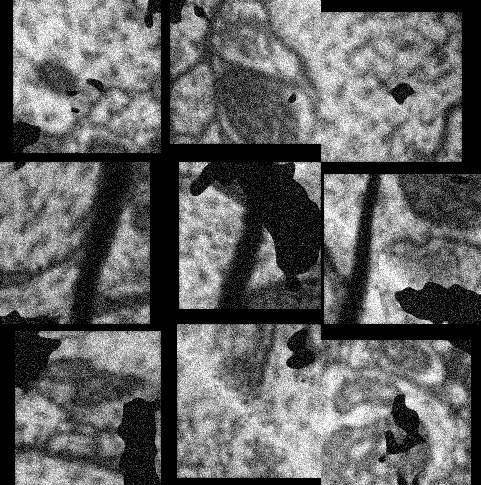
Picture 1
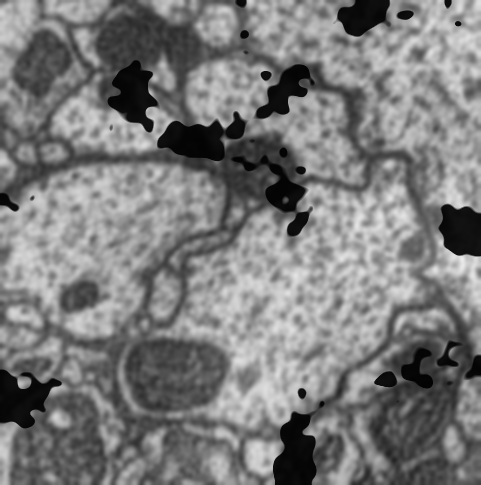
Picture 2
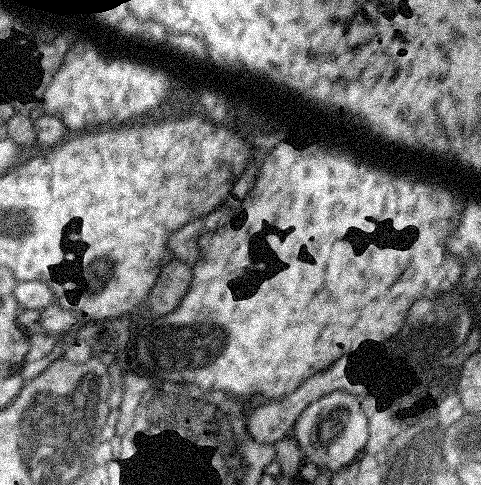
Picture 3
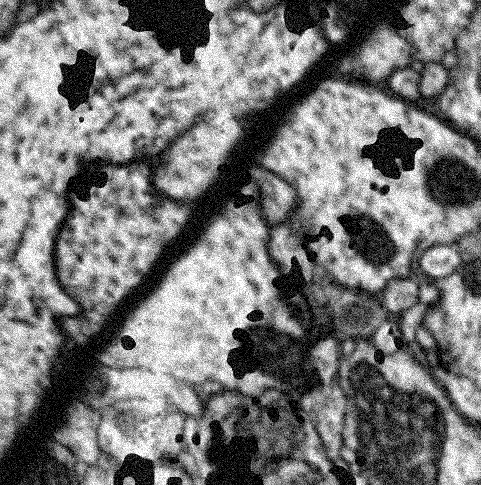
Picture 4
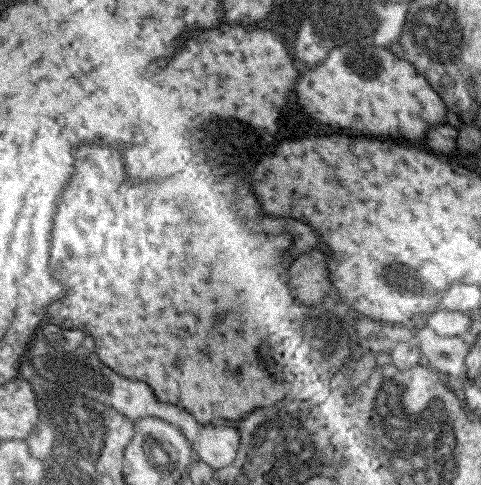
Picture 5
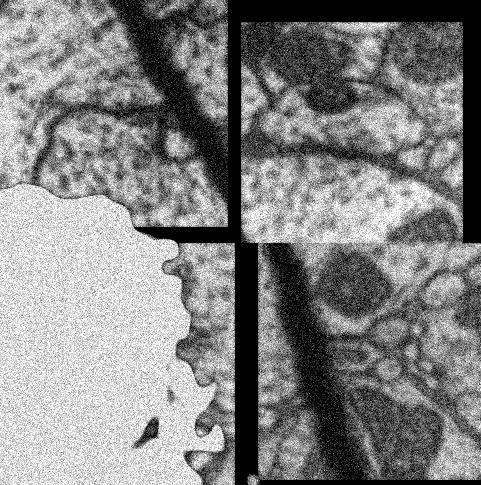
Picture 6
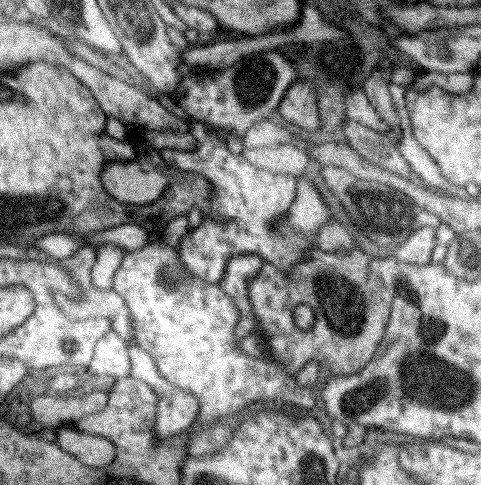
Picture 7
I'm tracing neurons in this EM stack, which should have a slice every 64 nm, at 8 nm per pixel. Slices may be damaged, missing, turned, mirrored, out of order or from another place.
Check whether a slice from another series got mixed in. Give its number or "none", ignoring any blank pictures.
7

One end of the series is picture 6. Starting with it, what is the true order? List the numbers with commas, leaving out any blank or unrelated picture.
6, 4, 3, 5, 2, 1

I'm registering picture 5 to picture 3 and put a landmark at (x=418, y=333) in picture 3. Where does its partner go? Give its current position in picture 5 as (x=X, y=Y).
(x=80, y=361)

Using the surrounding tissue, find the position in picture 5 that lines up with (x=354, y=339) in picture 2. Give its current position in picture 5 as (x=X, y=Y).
(x=133, y=357)

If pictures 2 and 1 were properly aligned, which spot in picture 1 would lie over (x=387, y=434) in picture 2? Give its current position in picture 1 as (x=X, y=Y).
(x=277, y=130)

